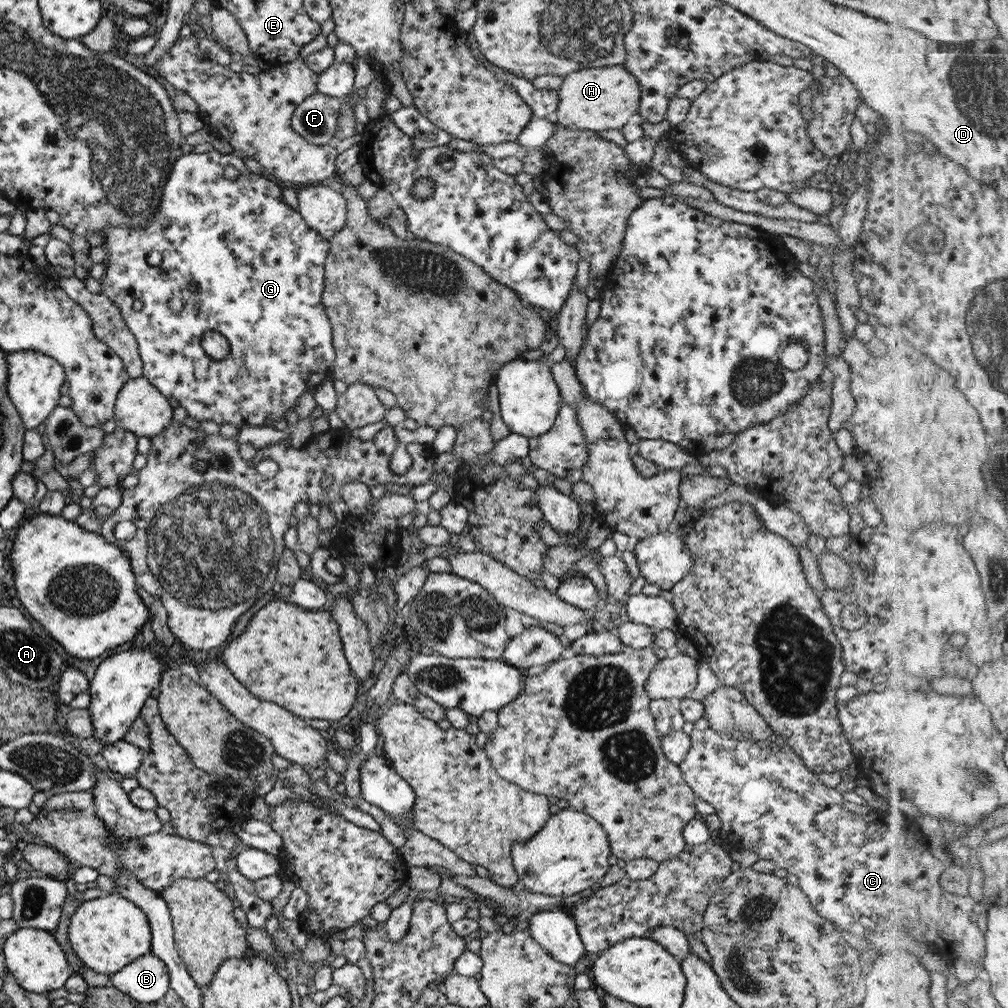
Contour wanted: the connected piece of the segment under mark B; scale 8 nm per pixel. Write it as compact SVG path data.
M151 953L111 975L111 984L115 989L145 1004L161 1001L170 989L168 980L167 967Z

